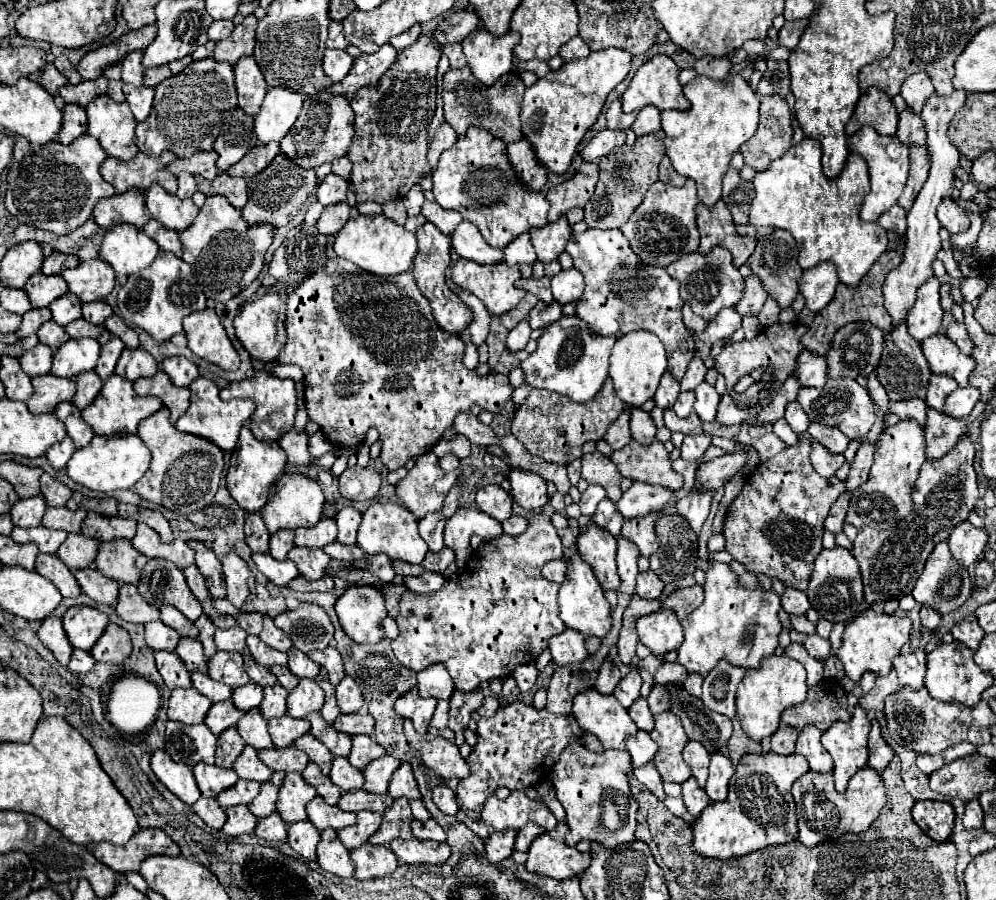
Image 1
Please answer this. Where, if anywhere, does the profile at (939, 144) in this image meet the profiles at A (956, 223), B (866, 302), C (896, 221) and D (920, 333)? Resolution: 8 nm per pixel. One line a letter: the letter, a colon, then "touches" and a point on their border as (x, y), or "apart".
A: touches (936, 209)
B: touches (883, 294)
C: touches (906, 221)
D: touches (915, 298)

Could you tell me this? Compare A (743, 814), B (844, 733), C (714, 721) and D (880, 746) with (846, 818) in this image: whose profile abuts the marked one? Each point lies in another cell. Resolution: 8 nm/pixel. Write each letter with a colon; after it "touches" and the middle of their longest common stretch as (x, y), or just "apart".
A: touches (794, 801)
B: touches (848, 781)
C: apart
D: touches (873, 767)

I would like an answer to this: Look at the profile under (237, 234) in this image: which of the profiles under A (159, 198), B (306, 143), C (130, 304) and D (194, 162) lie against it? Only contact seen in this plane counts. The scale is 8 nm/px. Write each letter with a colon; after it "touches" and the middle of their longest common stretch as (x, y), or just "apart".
A: touches (191, 222)
B: apart
C: touches (194, 276)
D: apart

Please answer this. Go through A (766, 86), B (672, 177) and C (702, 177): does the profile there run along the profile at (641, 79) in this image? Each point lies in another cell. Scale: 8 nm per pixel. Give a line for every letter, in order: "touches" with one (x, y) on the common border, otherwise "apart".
A: apart
B: apart
C: touches (680, 109)

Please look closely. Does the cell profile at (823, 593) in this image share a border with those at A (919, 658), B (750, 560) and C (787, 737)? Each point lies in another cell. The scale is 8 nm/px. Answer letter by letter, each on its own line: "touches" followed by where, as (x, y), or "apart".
A: apart
B: touches (812, 569)
C: apart

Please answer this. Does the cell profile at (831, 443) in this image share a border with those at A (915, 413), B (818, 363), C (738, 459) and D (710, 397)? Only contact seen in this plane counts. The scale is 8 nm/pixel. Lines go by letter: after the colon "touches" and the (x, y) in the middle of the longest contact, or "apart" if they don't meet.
A: apart
B: apart
C: apart
D: apart

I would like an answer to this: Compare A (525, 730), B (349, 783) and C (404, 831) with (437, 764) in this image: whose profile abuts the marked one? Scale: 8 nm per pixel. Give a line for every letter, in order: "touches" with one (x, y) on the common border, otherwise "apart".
A: touches (468, 773)
B: apart
C: apart

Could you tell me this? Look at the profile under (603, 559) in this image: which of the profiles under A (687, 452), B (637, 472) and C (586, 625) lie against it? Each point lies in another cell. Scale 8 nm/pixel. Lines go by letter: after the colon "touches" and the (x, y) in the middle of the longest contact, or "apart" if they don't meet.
A: apart
B: apart
C: touches (591, 567)

